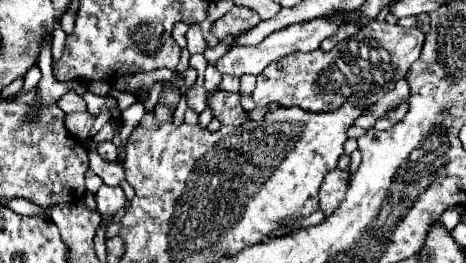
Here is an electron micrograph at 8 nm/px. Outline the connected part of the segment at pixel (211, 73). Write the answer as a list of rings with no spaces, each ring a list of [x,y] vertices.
[[[214,65],[206,67],[206,77],[204,77],[204,87],[206,91],[214,91],[222,81],[222,75],[218,75],[218,71],[214,71]]]

